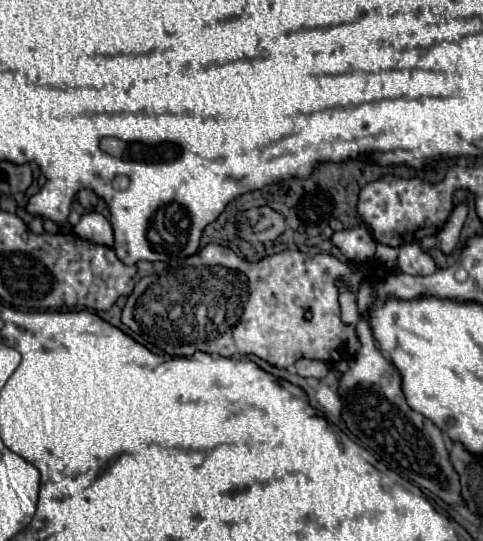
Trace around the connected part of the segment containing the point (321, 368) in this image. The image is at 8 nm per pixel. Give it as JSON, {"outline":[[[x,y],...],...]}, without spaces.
{"outline":[[[305,358],[299,359],[295,363],[295,367],[297,367],[297,373],[299,373],[301,377],[315,377],[315,379],[323,379],[323,377],[327,375],[327,371],[329,371],[327,363]]]}

